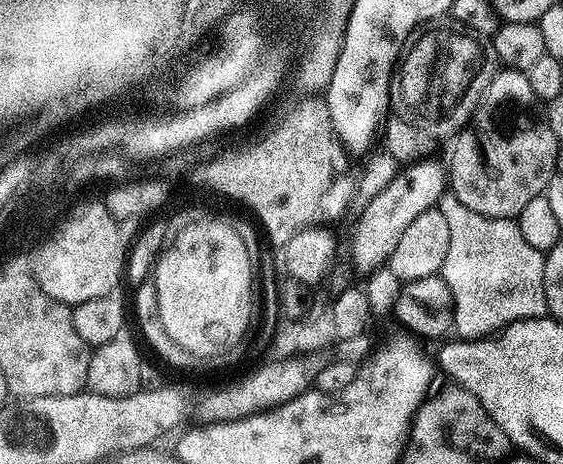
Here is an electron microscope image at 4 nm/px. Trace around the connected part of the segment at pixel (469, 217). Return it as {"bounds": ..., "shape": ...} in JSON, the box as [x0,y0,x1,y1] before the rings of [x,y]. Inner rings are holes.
{"bounds":[439,194,546,340],"shape":[[[452,194],[439,201],[447,218],[449,245],[439,275],[451,286],[453,328],[463,340],[484,340],[508,324],[546,315],[543,286],[544,255],[519,234],[516,219],[496,220],[467,210]]]}

